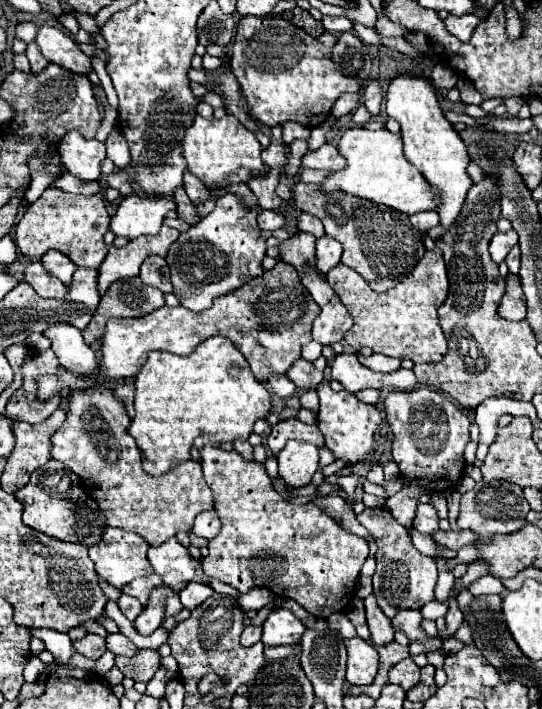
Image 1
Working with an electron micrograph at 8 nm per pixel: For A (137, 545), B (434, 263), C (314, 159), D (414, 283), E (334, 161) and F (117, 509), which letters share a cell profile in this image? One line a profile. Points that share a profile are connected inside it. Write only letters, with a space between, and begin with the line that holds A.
A
B D
C E
F

